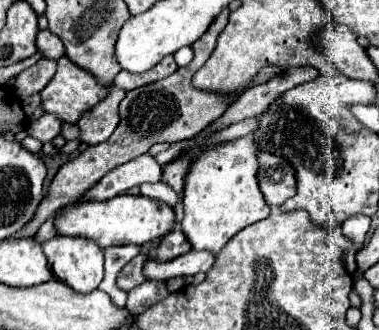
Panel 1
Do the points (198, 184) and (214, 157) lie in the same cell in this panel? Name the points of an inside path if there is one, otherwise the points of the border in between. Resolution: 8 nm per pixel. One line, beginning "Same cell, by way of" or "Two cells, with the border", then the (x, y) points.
Same cell, by way of (204, 169)

